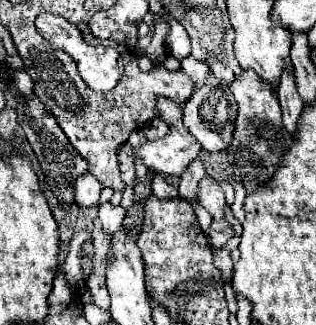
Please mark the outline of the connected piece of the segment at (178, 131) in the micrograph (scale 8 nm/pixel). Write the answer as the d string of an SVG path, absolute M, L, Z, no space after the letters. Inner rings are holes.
M161 99L159 111L161 117L171 125L169 135L155 141L143 141L141 147L135 149L133 157L141 159L149 171L155 171L159 175L181 175L187 165L195 157L199 157L201 145L181 123L181 105L169 99Z

